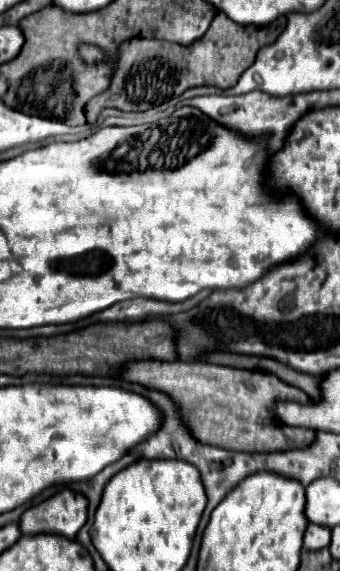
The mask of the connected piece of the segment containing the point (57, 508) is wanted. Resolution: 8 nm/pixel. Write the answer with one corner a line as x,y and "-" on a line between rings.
62,490
38,506
28,508
18,522
22,534
58,534
74,540
86,522
88,500
72,490

